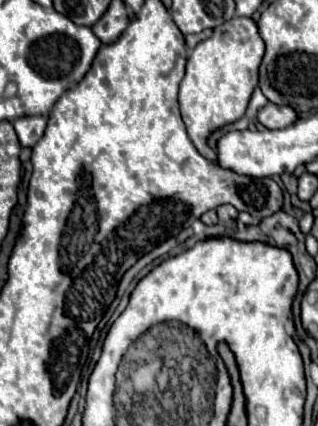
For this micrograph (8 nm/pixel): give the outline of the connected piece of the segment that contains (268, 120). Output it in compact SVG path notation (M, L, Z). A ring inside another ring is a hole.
M268 103L258 111L258 123L262 123L266 129L284 129L296 121L296 113L288 105L274 105Z

